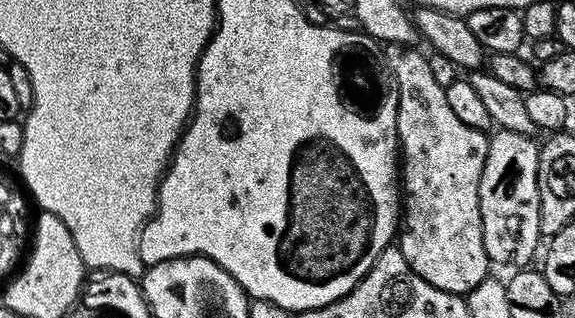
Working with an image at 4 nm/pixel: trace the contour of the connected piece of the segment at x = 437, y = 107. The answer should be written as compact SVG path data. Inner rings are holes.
M390 45L384 49L385 61L398 85L397 135L399 137L398 153L402 158L402 224L398 229L398 244L406 263L415 273L422 275L422 279L426 279L426 283L430 283L442 291L467 295L474 287L478 287L478 283L487 281L490 277L490 262L482 239L482 215L480 214L480 180L482 179L482 167L486 163L488 154L489 134L483 129L466 127L466 123L462 123L462 119L458 119L458 115L454 115L450 102L446 100L445 86L442 81L440 85L431 63L418 50L419 48L407 45Z

